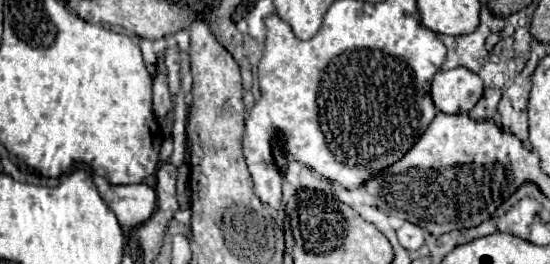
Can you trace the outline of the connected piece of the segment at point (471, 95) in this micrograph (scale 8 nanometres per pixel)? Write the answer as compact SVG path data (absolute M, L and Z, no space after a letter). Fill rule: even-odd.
M463 66L441 70L431 82L431 98L435 106L447 114L469 112L483 96L483 90L483 80Z

